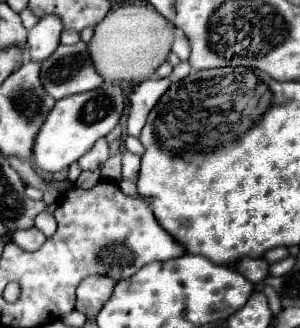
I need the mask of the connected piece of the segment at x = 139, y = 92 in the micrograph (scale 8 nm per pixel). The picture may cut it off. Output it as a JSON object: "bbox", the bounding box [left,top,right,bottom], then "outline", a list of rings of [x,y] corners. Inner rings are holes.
{"bbox":[127,78,171,136],"outline":[[[151,78],[137,84],[129,94],[129,118],[127,118],[127,132],[131,136],[139,136],[141,128],[145,126],[147,114],[157,104],[157,100],[165,94],[171,86],[169,78]]]}

